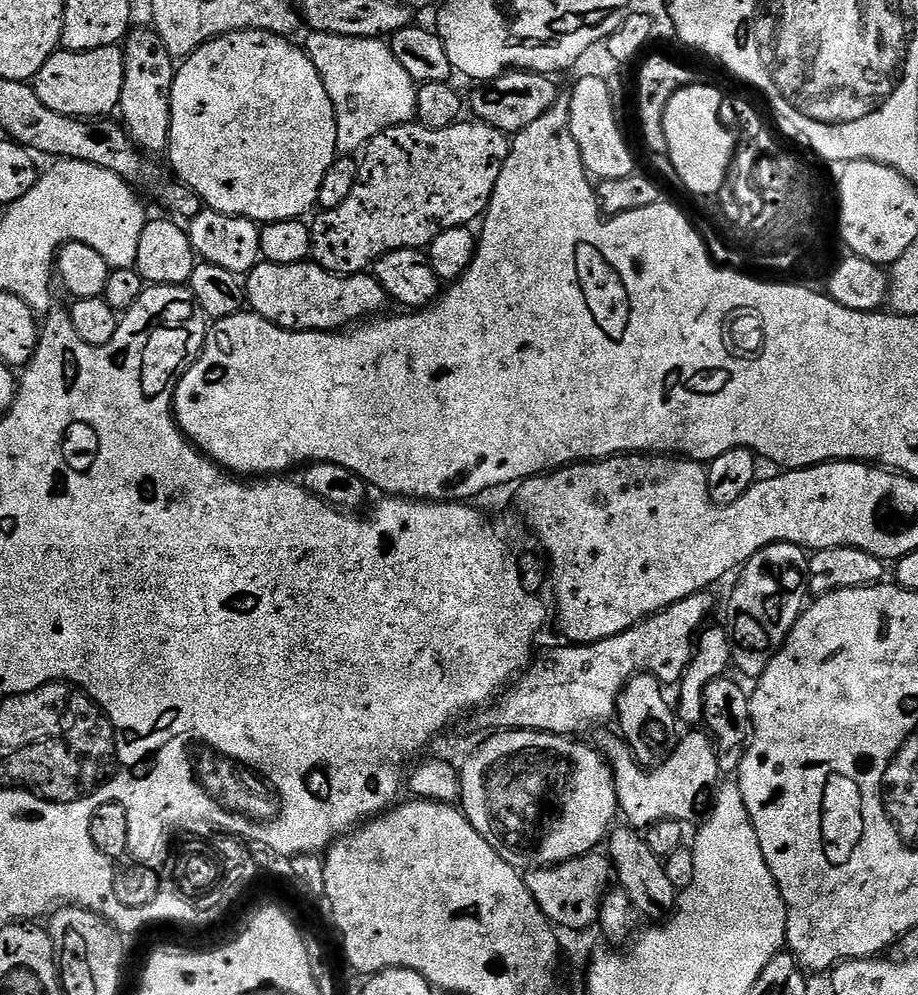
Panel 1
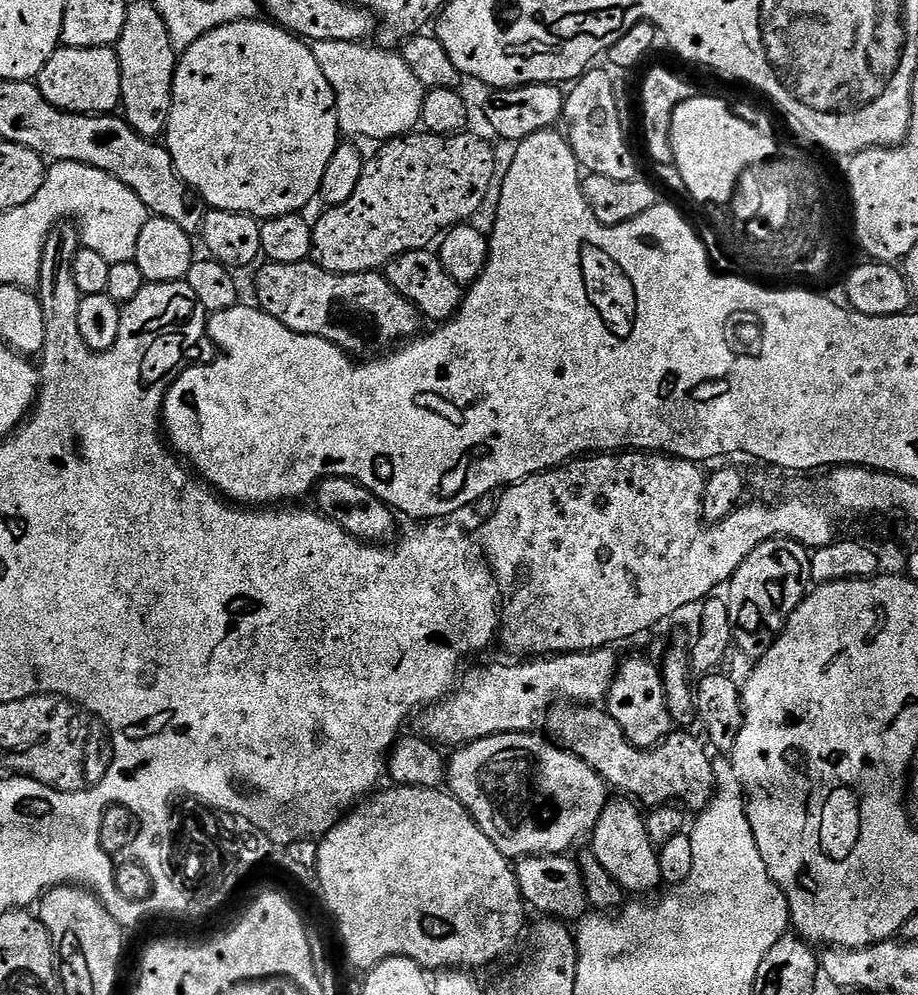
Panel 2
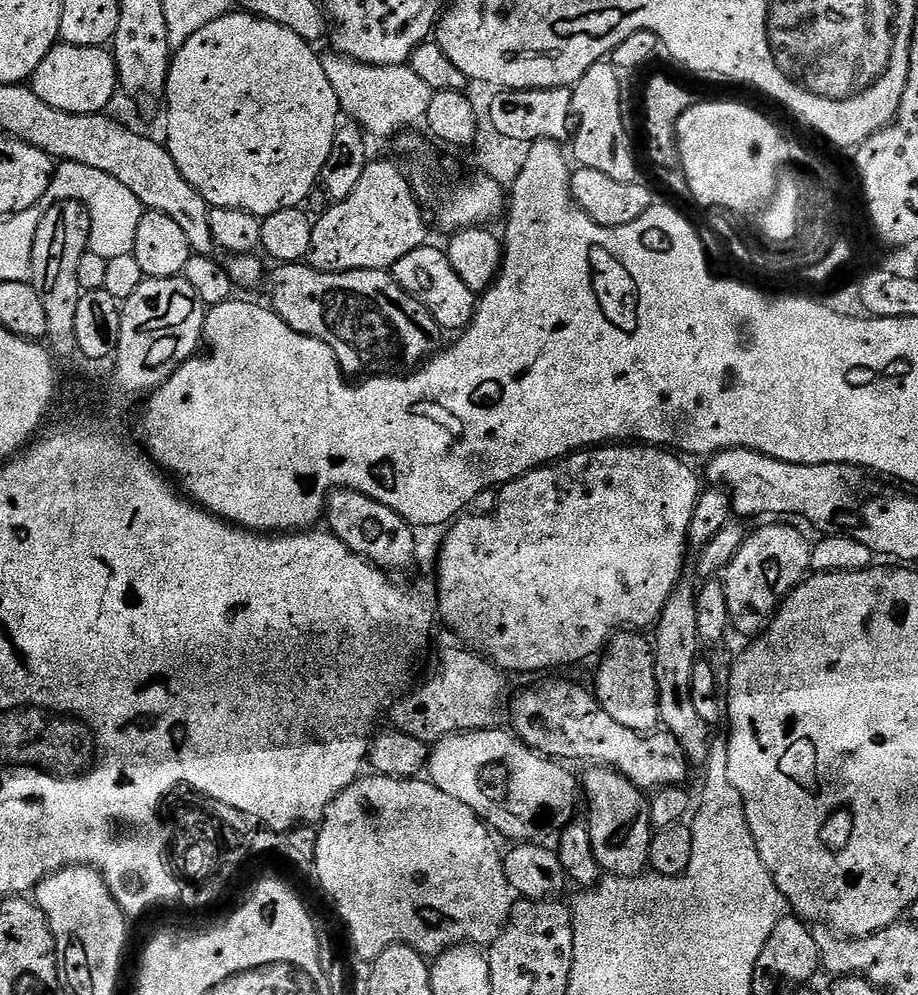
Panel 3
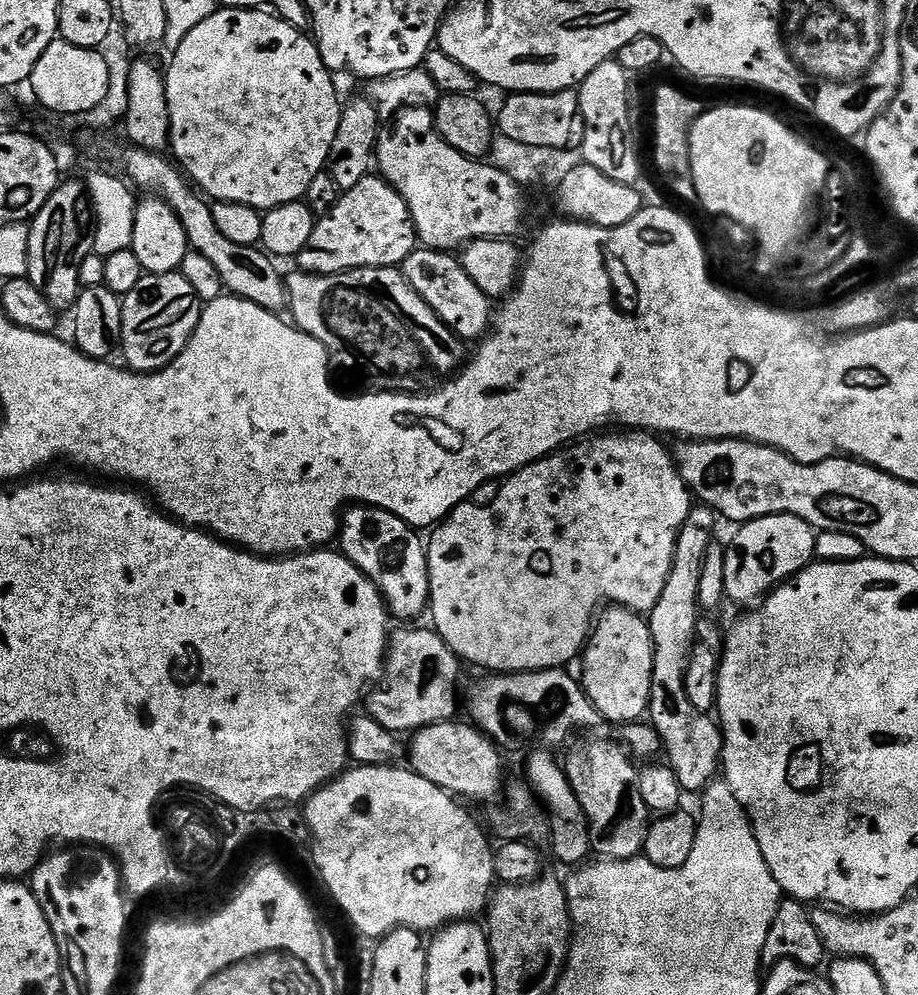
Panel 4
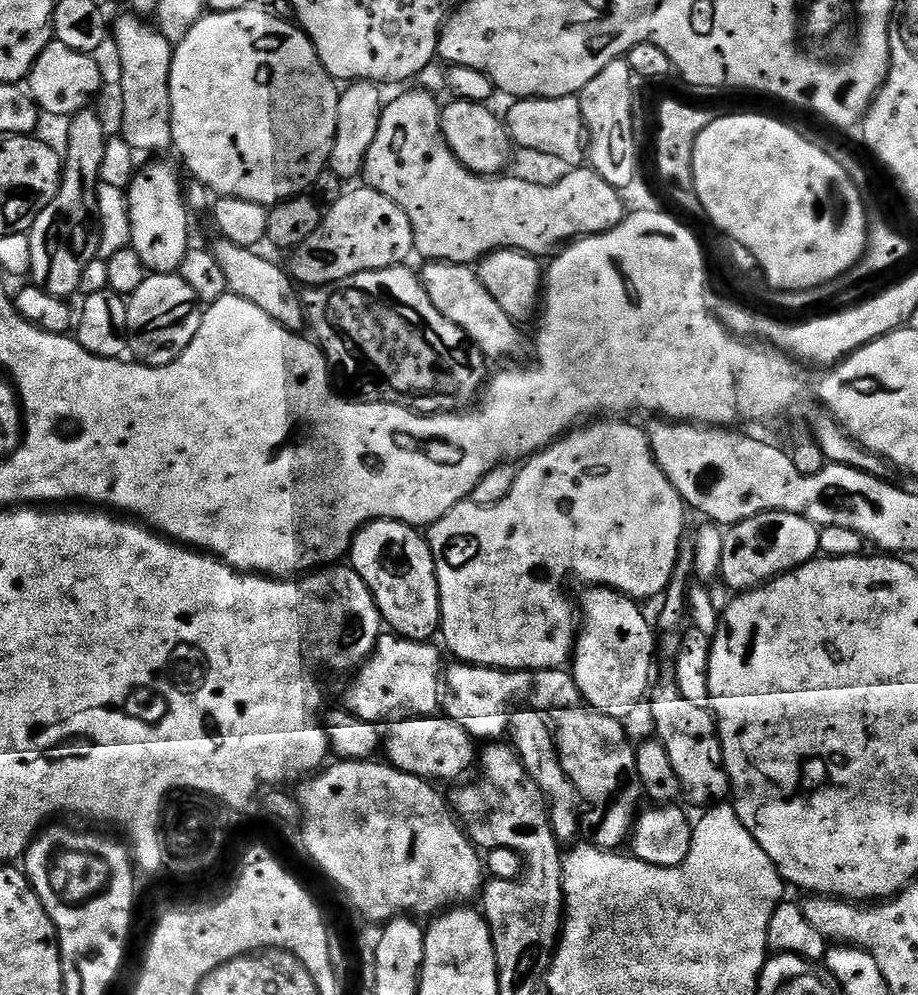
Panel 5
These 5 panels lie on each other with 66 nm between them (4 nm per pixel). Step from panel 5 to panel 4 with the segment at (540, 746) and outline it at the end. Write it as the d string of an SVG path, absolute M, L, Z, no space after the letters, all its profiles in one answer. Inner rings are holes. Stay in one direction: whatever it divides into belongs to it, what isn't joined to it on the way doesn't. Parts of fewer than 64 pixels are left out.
M548 750L532 751L536 752L528 756L529 782L527 783L534 789L535 795L539 797L546 809L546 824L547 827L548 824L552 827L552 856L560 864L583 865L593 855L586 810L582 802L578 802L578 794L574 794L570 786L567 771L561 765L560 768L556 765L556 760L552 757L555 755Z

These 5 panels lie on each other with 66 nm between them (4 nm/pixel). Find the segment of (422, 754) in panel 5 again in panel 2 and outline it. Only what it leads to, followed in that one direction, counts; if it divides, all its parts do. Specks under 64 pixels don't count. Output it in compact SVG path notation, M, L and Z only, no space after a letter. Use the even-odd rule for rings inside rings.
M530 732L487 736L478 742L465 744L463 748L455 749L446 764L447 791L451 792L458 802L462 802L462 806L467 808L469 814L474 818L474 822L482 830L482 834L486 834L486 838L490 838L490 842L494 842L494 846L498 846L500 853L503 856L507 856L509 861L512 862L521 860L523 856L563 856L571 853L573 851L571 848L579 840L587 841L591 837L592 831L596 828L598 818L602 814L602 810L608 805L610 799L608 785L605 784L603 778L589 764L582 762L582 758L578 758L574 753L561 748L559 744L551 739L545 738L543 735L541 736L540 734Z

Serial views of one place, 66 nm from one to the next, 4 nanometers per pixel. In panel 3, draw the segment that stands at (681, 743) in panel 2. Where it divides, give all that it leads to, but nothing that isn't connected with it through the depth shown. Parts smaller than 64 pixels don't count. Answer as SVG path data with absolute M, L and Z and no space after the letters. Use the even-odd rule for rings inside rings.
M548 680L545 684L538 685L536 692L520 692L515 696L516 693L510 700L513 720L513 724L510 725L511 731L527 748L533 748L541 756L561 762L585 760L585 765L588 766L614 768L641 790L684 786L689 783L687 780L690 761L682 750L678 738L674 738L674 734L670 734L667 730L655 730L645 734L622 726L610 718L595 695L589 689L587 692L582 685L575 684L572 680Z

